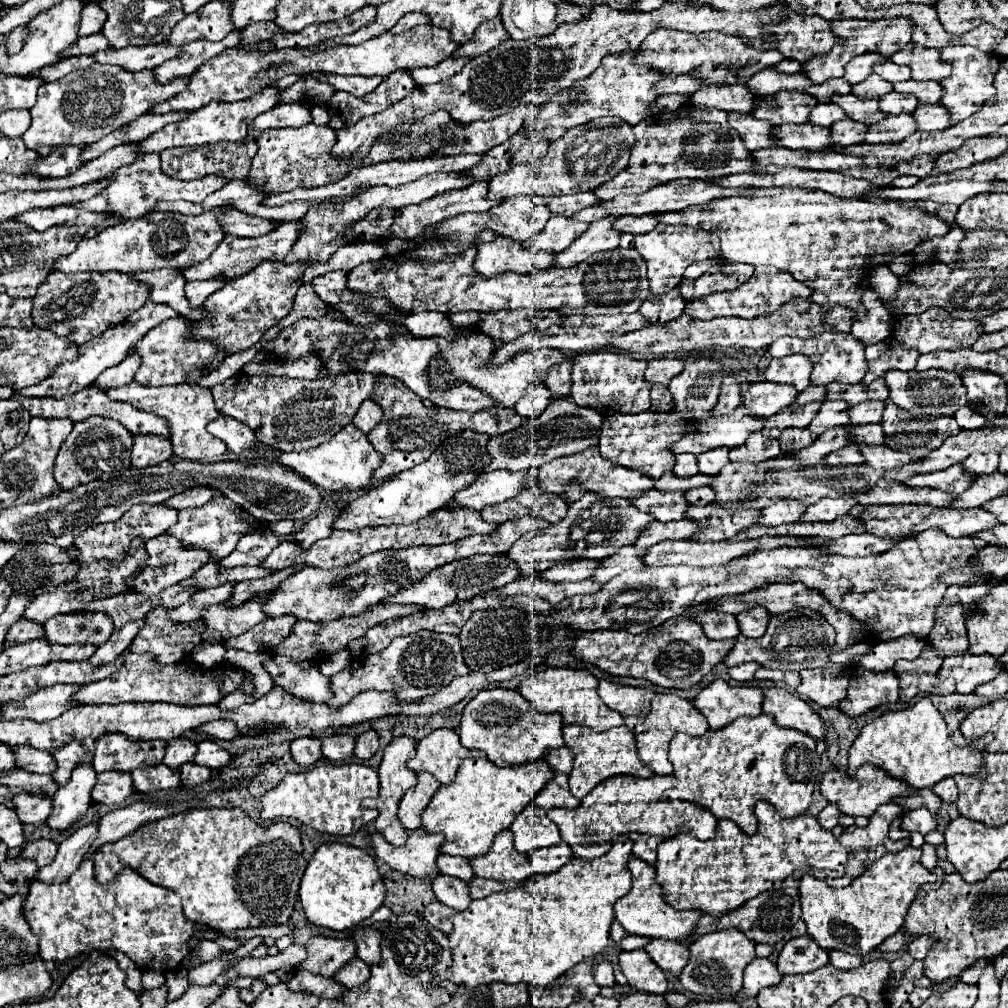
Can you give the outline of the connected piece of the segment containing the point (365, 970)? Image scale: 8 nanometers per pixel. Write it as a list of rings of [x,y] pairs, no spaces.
[[[354,958],[352,962],[348,962],[348,964],[344,966],[344,970],[340,968],[340,972],[334,976],[334,980],[340,982],[342,986],[346,986],[346,988],[360,986],[360,984],[364,984],[368,978],[370,978],[370,968],[368,968],[368,964],[364,964],[360,958]]]

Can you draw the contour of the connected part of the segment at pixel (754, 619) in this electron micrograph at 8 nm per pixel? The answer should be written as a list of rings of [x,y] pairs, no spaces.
[[[752,608],[748,612],[742,612],[736,616],[740,630],[746,638],[760,638],[766,632],[770,614],[764,608]]]

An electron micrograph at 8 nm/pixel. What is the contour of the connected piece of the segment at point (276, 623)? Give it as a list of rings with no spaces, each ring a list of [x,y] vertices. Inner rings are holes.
[[[294,616],[268,618],[268,620],[260,622],[256,628],[244,632],[242,636],[226,640],[224,646],[246,650],[246,652],[270,652],[274,646],[278,646],[290,634],[294,622],[296,622]]]

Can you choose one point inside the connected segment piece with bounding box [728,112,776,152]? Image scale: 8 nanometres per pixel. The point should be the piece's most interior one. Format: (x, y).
(755, 134)

